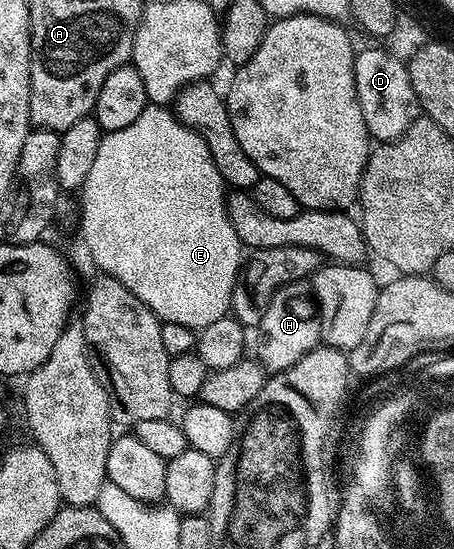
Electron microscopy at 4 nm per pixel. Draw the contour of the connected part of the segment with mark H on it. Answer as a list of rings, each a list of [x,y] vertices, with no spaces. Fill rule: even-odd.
[[[310,282],[287,283],[269,301],[263,310],[263,319],[257,326],[259,332],[259,352],[257,358],[268,372],[284,371],[289,365],[297,365],[305,353],[320,346],[321,325],[317,318],[317,307],[313,302],[313,287]]]

